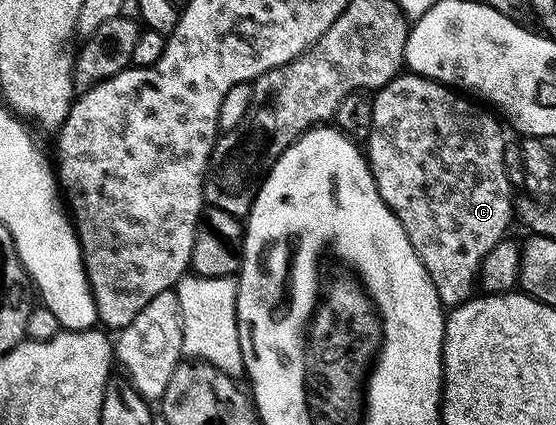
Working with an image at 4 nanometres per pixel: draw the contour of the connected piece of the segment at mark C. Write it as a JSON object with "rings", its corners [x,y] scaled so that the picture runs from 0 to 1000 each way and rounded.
{"rings":[[[748,169],[710,179],[673,219],[671,296],[656,332],[660,386],[685,466],[721,522],[750,607],[757,607],[757,626],[764,626],[786,682],[786,701],[804,729],[849,704],[872,598],[908,562],[917,548],[912,544],[919,518],[923,527],[930,508],[928,473],[919,473],[923,440],[908,405],[915,344],[905,322],[906,294],[888,261],[838,231],[847,233],[831,214],[752,179]]]}

